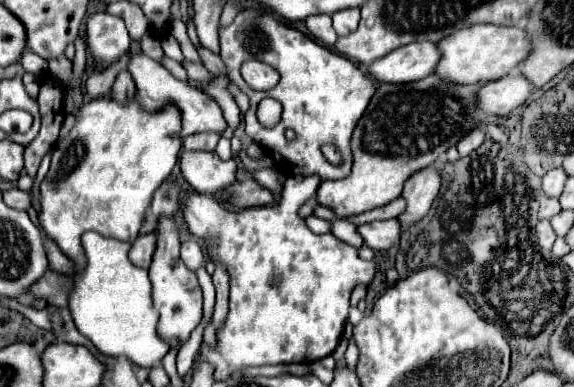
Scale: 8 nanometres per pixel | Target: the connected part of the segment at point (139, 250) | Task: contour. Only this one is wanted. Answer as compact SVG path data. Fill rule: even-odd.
M141 234L129 250L129 260L139 268L149 268L151 256L155 252L155 234Z

